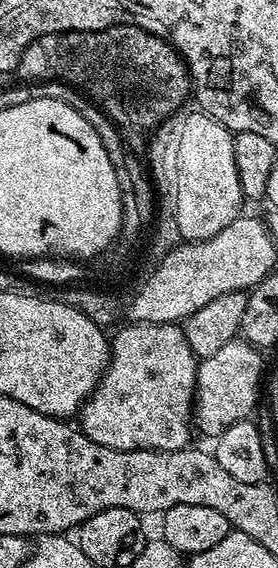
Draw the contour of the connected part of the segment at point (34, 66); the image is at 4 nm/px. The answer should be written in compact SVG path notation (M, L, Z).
M100 30L96 34L57 32L48 34L48 38L38 36L24 50L16 76L22 82L55 80L83 92L118 127L122 143L131 153L145 153L150 137L169 117L168 110L160 110L168 108L166 104L152 104L152 100L170 100L170 96L160 94L166 92L160 80L152 80L150 58L144 58L144 52L136 52L136 42L128 42L128 38L100 38Z

